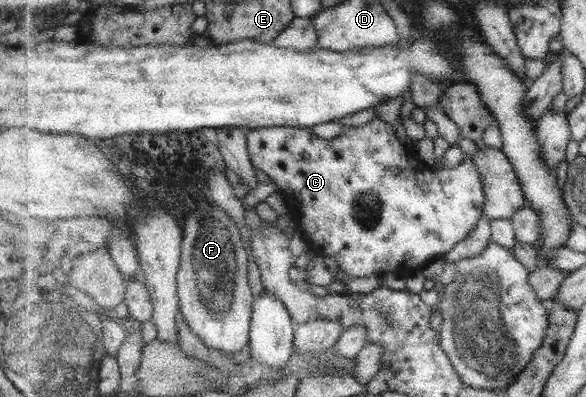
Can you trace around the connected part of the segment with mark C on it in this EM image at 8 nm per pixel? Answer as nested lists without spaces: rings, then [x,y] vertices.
[[[380,117],[372,119],[363,126],[348,127],[347,131],[341,137],[335,139],[325,139],[312,132],[310,128],[302,126],[289,127],[264,127],[251,129],[248,134],[249,149],[255,168],[263,170],[266,174],[278,184],[279,191],[283,196],[292,196],[292,204],[296,204],[296,216],[300,216],[298,222],[299,228],[303,228],[312,242],[324,250],[326,256],[332,257],[340,270],[349,276],[364,278],[364,276],[384,275],[386,272],[393,272],[402,277],[409,275],[412,271],[423,270],[437,258],[442,258],[452,249],[464,242],[478,226],[480,218],[485,214],[487,203],[487,191],[484,188],[483,175],[478,169],[478,164],[470,156],[466,155],[460,166],[456,168],[438,167],[433,168],[428,163],[419,158],[419,155],[408,148],[400,138],[397,128],[394,128],[390,122],[381,120]]]

